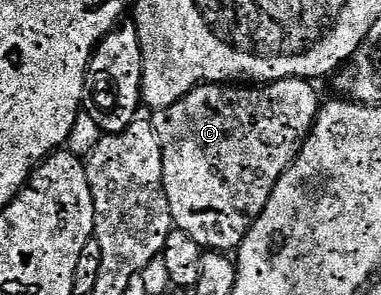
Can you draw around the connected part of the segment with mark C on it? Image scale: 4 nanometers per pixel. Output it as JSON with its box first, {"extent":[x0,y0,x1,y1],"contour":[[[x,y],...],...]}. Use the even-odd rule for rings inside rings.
{"extent":[153,78,321,252],"contour":[[[286,78],[280,82],[268,82],[263,85],[255,84],[204,84],[194,86],[189,93],[181,96],[177,104],[169,104],[169,108],[156,110],[153,114],[153,125],[157,136],[161,140],[163,149],[163,187],[165,196],[169,200],[169,212],[174,229],[185,232],[197,240],[197,244],[207,250],[221,250],[224,252],[238,251],[240,244],[245,240],[249,228],[261,216],[265,204],[269,204],[271,189],[281,180],[283,173],[291,166],[291,161],[299,155],[299,149],[303,141],[311,133],[311,125],[319,115],[321,98],[315,95],[315,90],[310,81],[306,78]]]}

